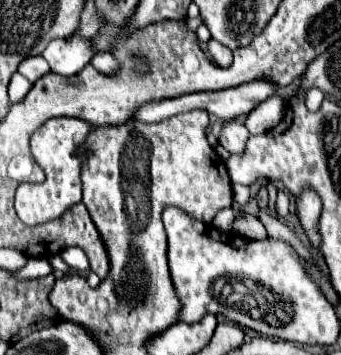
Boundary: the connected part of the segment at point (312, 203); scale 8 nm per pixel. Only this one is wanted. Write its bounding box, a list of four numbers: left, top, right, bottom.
[297,189,321,249]

